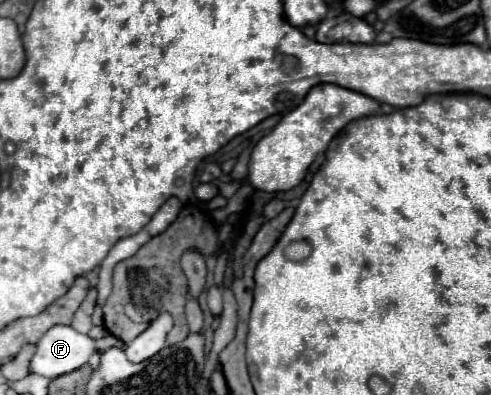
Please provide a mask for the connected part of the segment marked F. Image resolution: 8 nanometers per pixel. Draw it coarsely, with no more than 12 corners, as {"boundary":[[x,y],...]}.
{"boundary":[[53,325],[37,343],[29,371],[55,379],[79,369],[97,343],[71,325]]}

